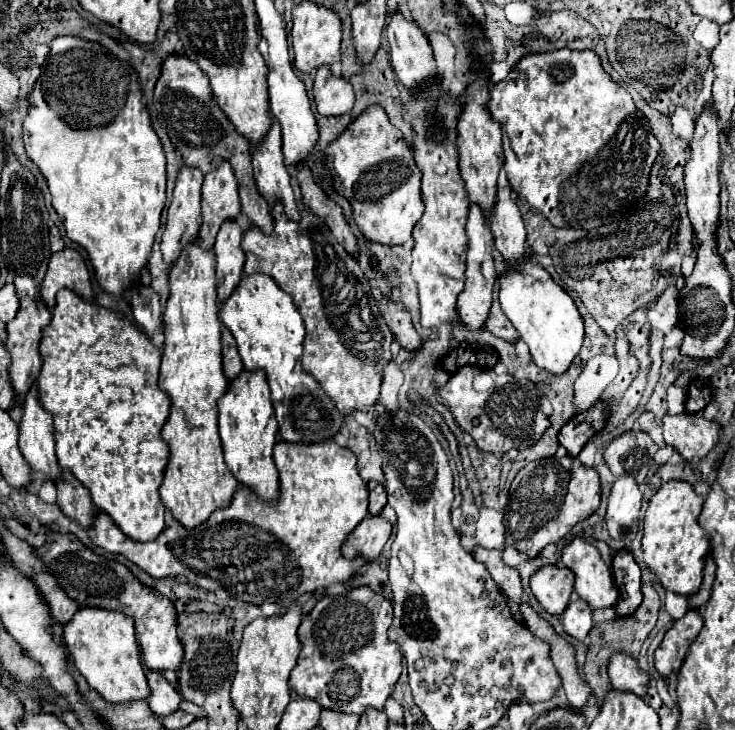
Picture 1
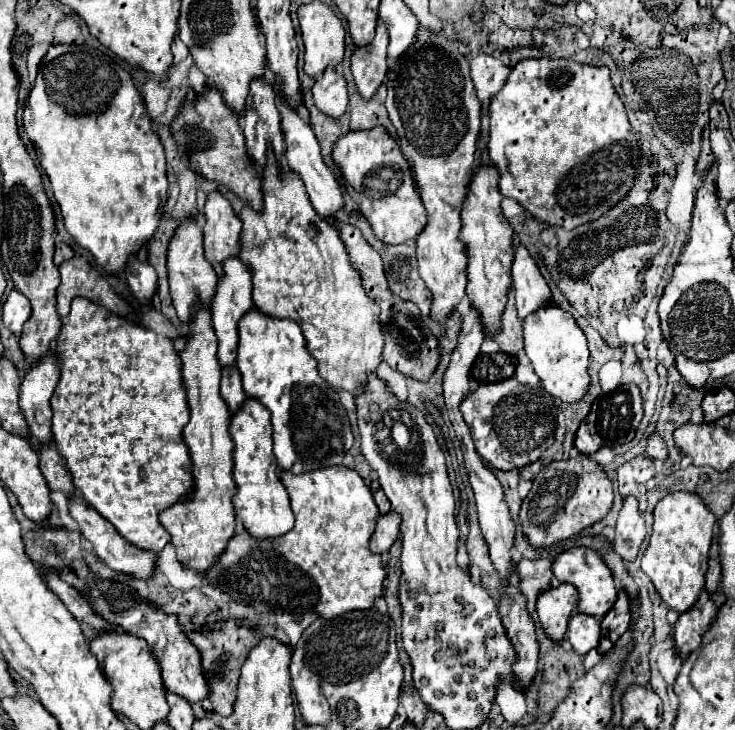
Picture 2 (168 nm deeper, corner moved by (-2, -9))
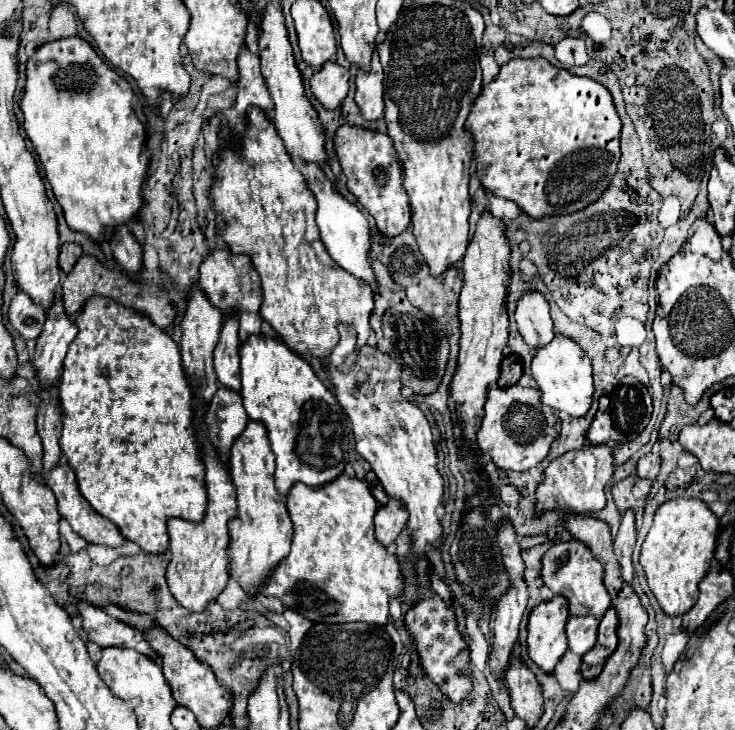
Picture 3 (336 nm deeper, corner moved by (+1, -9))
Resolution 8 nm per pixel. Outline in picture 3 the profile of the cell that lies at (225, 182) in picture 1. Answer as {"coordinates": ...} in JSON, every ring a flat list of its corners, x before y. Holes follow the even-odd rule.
{"coordinates":[[212,250,200,264,200,288,206,292,210,302,224,314,230,312,240,314,240,340,246,340,252,334,260,334,262,328,262,318,258,312,262,304,260,278,246,254,232,254,230,250]]}

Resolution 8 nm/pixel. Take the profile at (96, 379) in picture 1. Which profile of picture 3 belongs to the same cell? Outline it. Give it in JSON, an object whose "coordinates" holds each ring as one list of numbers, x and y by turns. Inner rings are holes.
{"coordinates":[[88,298,84,310,74,318,74,324,78,326,78,334,72,340,66,360,64,360,64,372,58,384,58,400,60,400,60,412,62,412,62,438,60,448,68,462,68,466,74,470,80,494,90,502,90,506,110,522,114,522,126,540,136,542,144,552,148,554,162,554,168,548,168,532,166,532,166,520,168,518,186,518,192,522,200,522,204,518,206,510,206,486,204,486,204,464,200,460,200,454,196,452,196,438,192,430,192,388,186,380,182,362,180,362,180,350,178,344,162,330,158,330,144,314,138,314,130,308,124,308,110,298]]}

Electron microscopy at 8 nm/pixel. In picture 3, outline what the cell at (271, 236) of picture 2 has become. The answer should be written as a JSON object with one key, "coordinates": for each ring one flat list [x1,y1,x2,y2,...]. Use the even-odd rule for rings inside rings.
{"coordinates":[[250,108,248,110,248,130,244,132,242,136,242,148,240,152,234,152,234,150,224,150,220,152,220,162,216,166,216,172,214,172,214,184,212,184,212,206,214,210,218,212,218,220,224,222,224,228,220,228,220,236,224,238,224,242,228,244,230,252,232,254,248,254,252,258,252,264,260,276,260,282,262,282,262,292,264,292,264,302,262,302,262,308,260,308,260,314,262,318,280,334,280,338,286,342,286,346,290,350,294,350,296,354,300,356,312,356,312,358,318,358,324,366,328,364,328,358,332,354,332,350,336,348,336,342,340,340,340,330,338,330,338,324,344,324,348,328,352,328,356,332,356,340,358,340,358,348,356,352,368,344,368,338,372,334,372,326,370,326,370,316,372,316,372,310,374,310,374,292,372,292,372,286,368,286,368,282,354,277,349,272,342,269,328,254,325,246,320,246,320,234,316,234,316,222,314,222,314,214,316,214,316,200,312,198,312,192,308,190,306,186,306,180,300,172,300,168,292,162,290,154,286,152,284,148,284,142,280,140,280,136,276,134,276,128,274,124,262,114,260,108]]}

